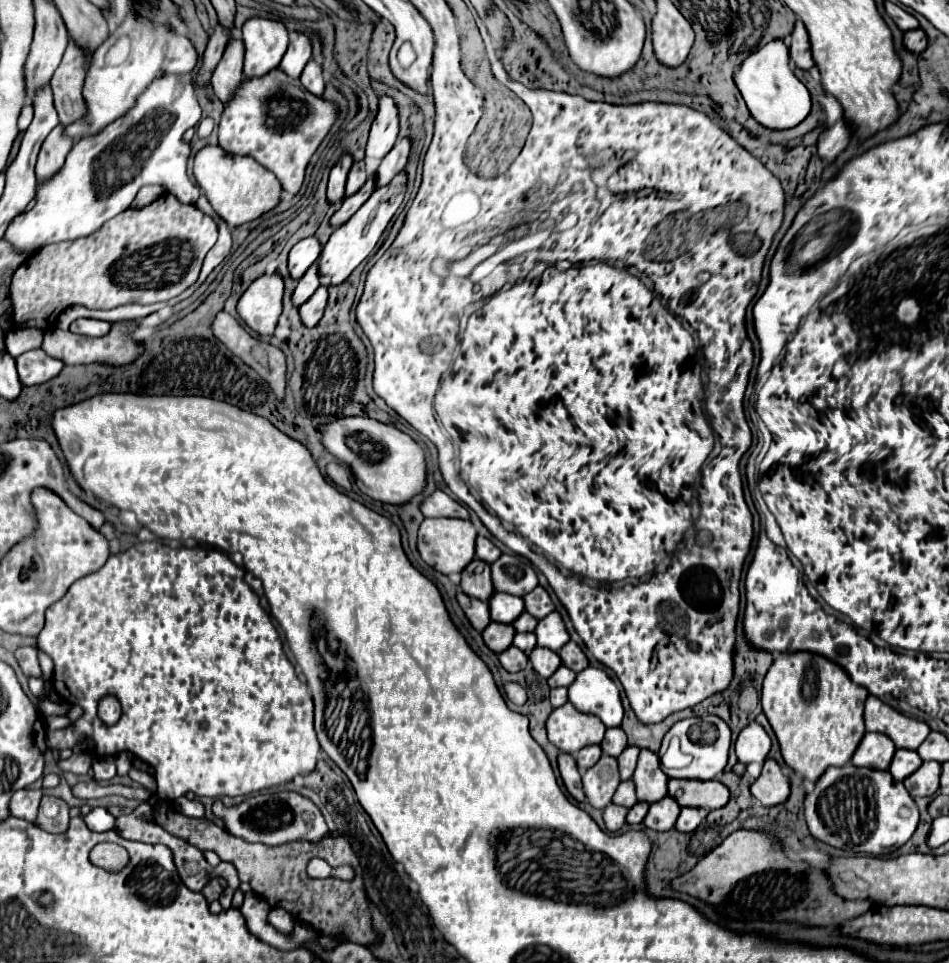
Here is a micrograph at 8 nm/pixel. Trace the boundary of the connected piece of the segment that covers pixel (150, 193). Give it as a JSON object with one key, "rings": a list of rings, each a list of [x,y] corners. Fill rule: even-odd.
{"rings":[[[143,187],[141,191],[139,191],[139,195],[135,197],[135,201],[133,201],[133,205],[131,207],[145,207],[145,205],[149,205],[153,199],[157,199],[157,195],[161,195],[163,191],[161,191],[161,187]]]}

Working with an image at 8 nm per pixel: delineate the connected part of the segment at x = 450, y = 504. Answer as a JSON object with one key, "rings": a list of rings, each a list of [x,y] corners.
{"rings":[[[435,489],[423,503],[421,503],[421,513],[425,517],[459,517],[459,519],[469,519],[469,511],[463,503],[451,499],[447,493],[441,489]]]}

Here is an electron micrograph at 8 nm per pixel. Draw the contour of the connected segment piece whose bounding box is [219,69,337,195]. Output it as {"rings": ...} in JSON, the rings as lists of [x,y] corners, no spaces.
{"rings":[[[277,69],[261,79],[243,81],[219,123],[219,145],[235,155],[251,155],[275,173],[289,195],[299,191],[311,155],[337,117],[335,105],[301,91],[299,85],[299,79],[285,79]]]}

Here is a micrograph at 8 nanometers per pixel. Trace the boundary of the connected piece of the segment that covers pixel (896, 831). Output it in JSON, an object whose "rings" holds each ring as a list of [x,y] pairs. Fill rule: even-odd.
{"rings":[[[843,765],[829,767],[817,779],[815,789],[805,795],[805,821],[811,835],[831,847],[883,855],[893,847],[901,847],[915,833],[919,809],[901,781],[895,781],[889,771]]]}

